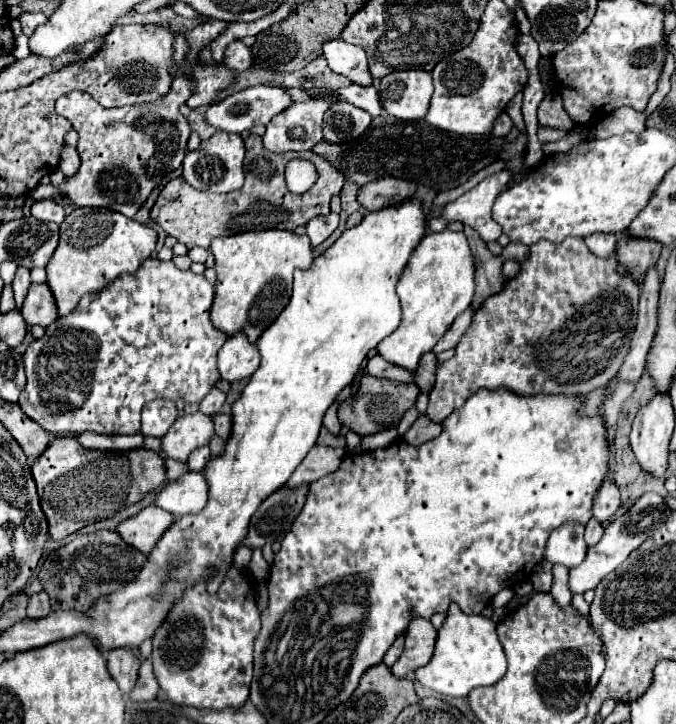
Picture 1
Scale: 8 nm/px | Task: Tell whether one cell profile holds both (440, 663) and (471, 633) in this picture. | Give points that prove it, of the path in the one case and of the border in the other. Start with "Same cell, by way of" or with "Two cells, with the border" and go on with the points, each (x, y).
Same cell, by way of (453, 655)

